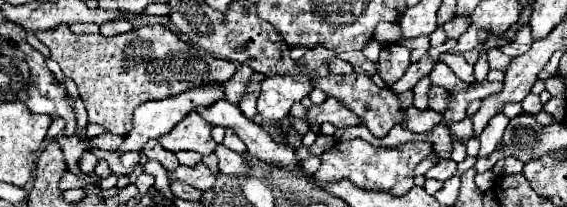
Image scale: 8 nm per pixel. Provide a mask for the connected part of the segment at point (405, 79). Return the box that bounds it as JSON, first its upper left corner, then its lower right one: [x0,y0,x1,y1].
[392,55,434,93]

